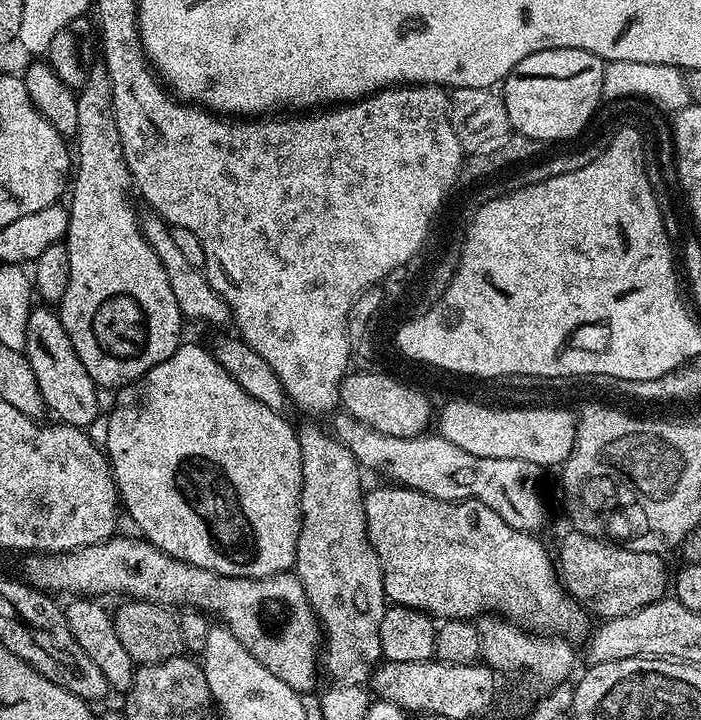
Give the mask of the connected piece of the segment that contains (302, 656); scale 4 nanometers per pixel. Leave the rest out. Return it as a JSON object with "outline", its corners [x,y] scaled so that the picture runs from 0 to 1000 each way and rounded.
{"outline":[[[167,742],[157,750],[147,750],[143,756],[127,761],[113,761],[110,767],[36,771],[33,774],[36,800],[33,804],[44,815],[70,825],[108,822],[103,825],[143,831],[147,822],[178,822],[175,825],[178,829],[215,833],[220,839],[235,842],[262,839],[257,842],[284,847],[324,869],[334,881],[334,886],[340,886],[340,892],[345,892],[345,897],[351,897],[351,903],[357,903],[357,908],[362,908],[362,914],[368,914],[368,919],[374,919],[374,925],[379,925],[385,936],[402,942],[408,953],[414,953],[429,964],[447,960],[445,954],[451,950],[451,933],[454,939],[454,918],[459,911],[459,868],[451,860],[451,849],[442,842],[442,831],[437,831],[437,819],[421,797],[399,794],[395,800],[379,803],[314,800],[310,794],[301,794],[240,772],[231,764],[213,756],[210,750],[190,744]]]}

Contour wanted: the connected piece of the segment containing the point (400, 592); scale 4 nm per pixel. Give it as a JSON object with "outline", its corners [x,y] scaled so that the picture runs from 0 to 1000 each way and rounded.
{"outline":[[[553,675],[559,678],[526,676],[519,686],[519,713],[522,714],[522,731],[525,746],[534,758],[534,764],[542,776],[542,790],[548,799],[548,826],[561,840],[573,844],[593,844],[598,850],[609,850],[618,858],[636,861],[672,861],[678,863],[686,853],[712,853],[733,867],[742,868],[749,875],[757,875],[765,881],[792,881],[822,892],[827,882],[832,885],[840,876],[840,857],[832,844],[812,828],[796,799],[795,785],[790,782],[790,772],[776,763],[776,756],[769,743],[757,739],[746,739],[733,731],[728,731],[699,703],[693,703],[680,694],[626,694],[611,689],[605,683],[592,683],[589,678],[575,675]]]}

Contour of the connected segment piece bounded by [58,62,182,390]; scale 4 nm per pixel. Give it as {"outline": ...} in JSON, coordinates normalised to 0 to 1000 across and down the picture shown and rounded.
{"outline":[[[133,88],[123,114],[111,124],[108,140],[111,181],[106,200],[114,204],[114,217],[111,211],[111,226],[100,256],[103,283],[96,285],[94,338],[100,353],[100,397],[94,397],[94,408],[86,415],[83,432],[88,453],[94,453],[94,464],[100,464],[100,475],[106,475],[111,497],[117,497],[117,508],[123,508],[123,519],[128,519],[131,529],[144,540],[170,542],[208,521],[220,508],[225,508],[225,503],[237,503],[237,497],[251,489],[260,476],[260,440],[248,403],[243,403],[243,386],[237,386],[237,375],[231,372],[225,353],[214,336],[208,336],[200,318],[197,294],[188,290],[183,279],[183,261],[185,267],[190,260],[188,243],[174,214],[174,192],[168,186],[168,169],[163,164],[160,146],[157,103],[147,88]]]}

